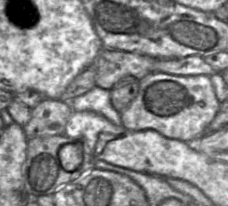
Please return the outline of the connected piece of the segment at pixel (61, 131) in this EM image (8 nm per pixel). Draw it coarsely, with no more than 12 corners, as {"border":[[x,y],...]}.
{"border":[[43,99],[23,126],[28,139],[64,135],[70,102]]}

